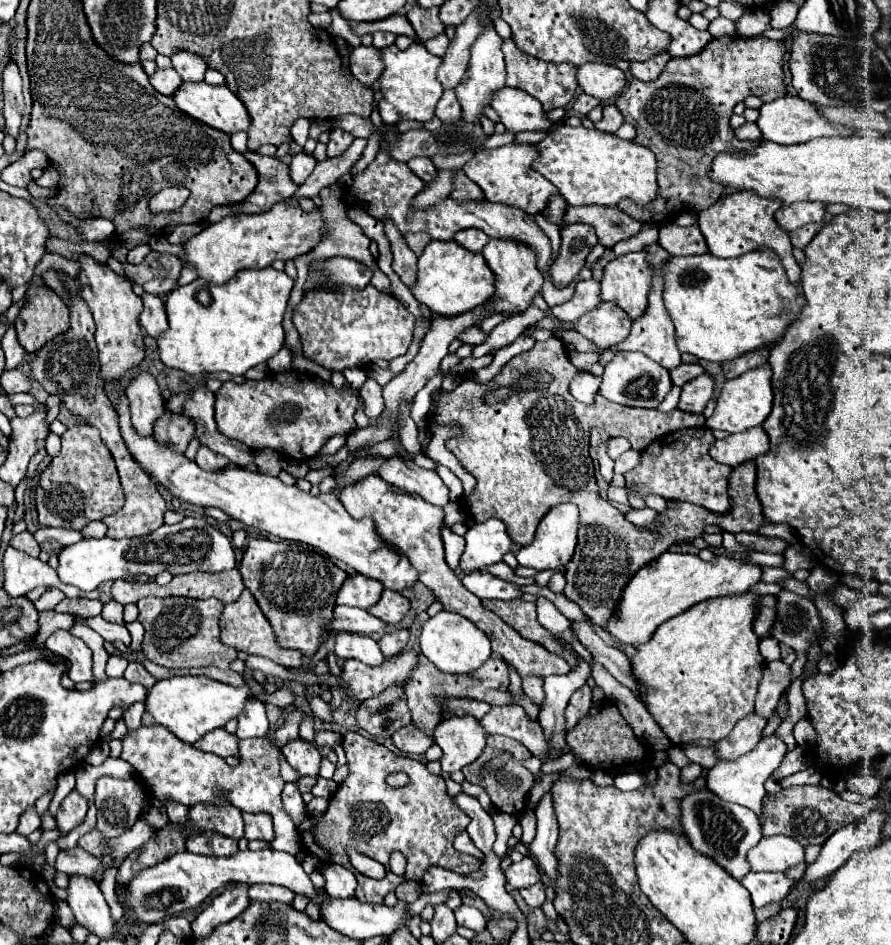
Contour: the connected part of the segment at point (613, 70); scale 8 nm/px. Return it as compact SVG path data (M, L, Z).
M585 63L577 69L577 81L579 87L599 99L599 101L609 101L617 97L623 87L625 87L625 73L613 65L605 63Z

